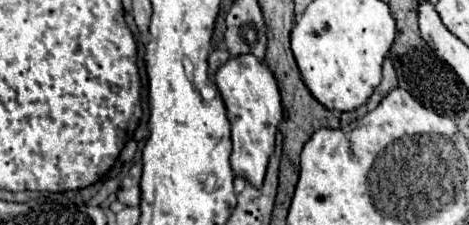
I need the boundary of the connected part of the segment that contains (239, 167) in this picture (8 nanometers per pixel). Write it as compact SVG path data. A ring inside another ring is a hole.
M247 53L229 59L217 71L215 85L219 89L219 95L227 107L227 115L231 121L231 139L233 139L231 167L237 177L247 179L253 187L259 189L263 185L269 157L275 149L277 125L283 117L283 107L281 107L281 97L279 97L275 77L271 75L271 71L263 61Z

